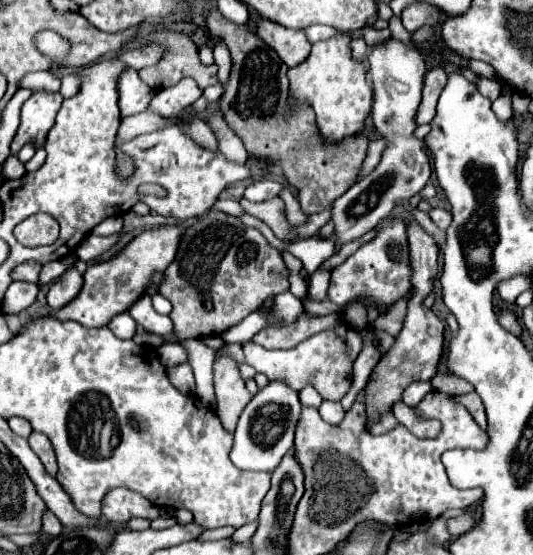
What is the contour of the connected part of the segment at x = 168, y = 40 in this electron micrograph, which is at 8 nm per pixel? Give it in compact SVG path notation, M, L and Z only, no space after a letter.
M171 30L153 32L153 34L151 34L151 44L159 44L159 46L165 48L163 58L161 58L155 66L147 66L147 68L139 70L139 78L141 78L151 90L159 92L159 90L171 88L171 86L175 86L175 84L177 84L181 78L185 78L185 76L193 78L193 80L199 82L199 84L203 82L203 84L201 84L201 90L207 88L207 86L217 84L217 64L213 64L213 66L201 64L201 60L199 60L199 50L197 50L197 46L191 42L191 38L189 38L187 34L171 32Z

